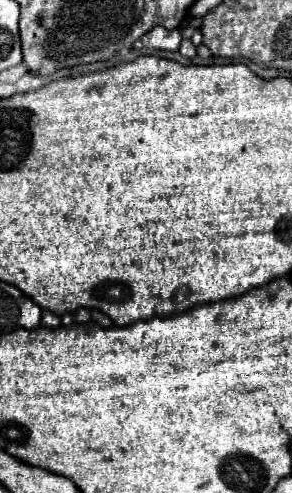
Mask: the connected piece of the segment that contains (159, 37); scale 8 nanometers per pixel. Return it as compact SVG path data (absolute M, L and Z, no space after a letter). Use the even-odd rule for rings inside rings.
M155 26L153 30L149 30L145 36L141 36L133 48L141 50L141 48L151 48L151 50L171 50L177 52L181 46L181 30L165 30L163 26Z

